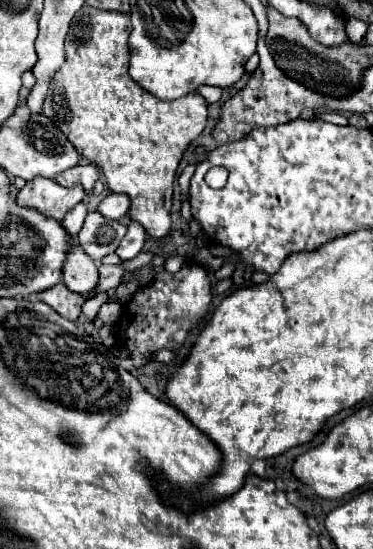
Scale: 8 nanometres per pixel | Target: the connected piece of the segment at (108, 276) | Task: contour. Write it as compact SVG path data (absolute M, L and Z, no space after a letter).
M117 263L117 265L99 265L99 277L101 277L101 281L99 281L95 293L115 289L121 283L123 273L125 273L123 263Z

